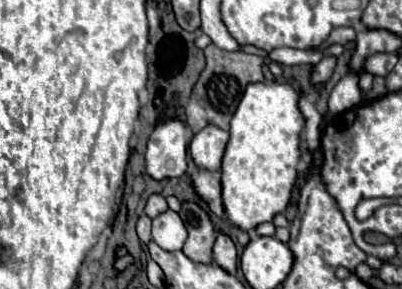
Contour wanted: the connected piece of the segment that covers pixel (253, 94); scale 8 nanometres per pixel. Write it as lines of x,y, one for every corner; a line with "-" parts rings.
248,83
238,111
230,121
230,141
222,159
222,201
228,221
244,231
272,221
290,201
298,175
300,135
304,129
298,99
300,91
292,83

